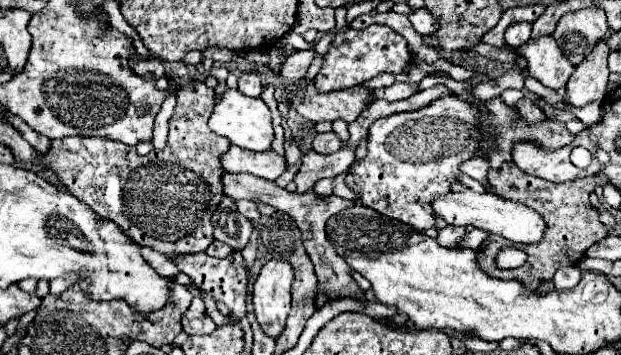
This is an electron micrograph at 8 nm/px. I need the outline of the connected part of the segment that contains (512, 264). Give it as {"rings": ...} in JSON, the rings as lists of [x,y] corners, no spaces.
{"rings":[[[508,248],[508,250],[502,250],[498,254],[500,268],[516,268],[516,266],[522,266],[524,262],[526,262],[526,254],[518,248]]]}

